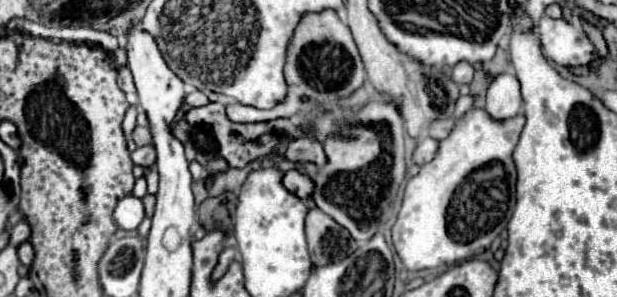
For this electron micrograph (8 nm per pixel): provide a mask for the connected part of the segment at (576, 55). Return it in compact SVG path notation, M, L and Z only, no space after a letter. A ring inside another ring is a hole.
M542 16L538 24L538 36L546 58L560 66L586 66L596 58L590 38L578 26L572 26L562 18L552 20Z

